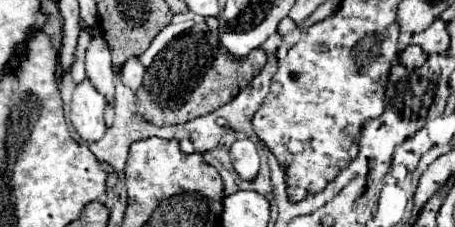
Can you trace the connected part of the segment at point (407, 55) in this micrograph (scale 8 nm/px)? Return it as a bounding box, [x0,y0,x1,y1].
[399,45,427,69]

